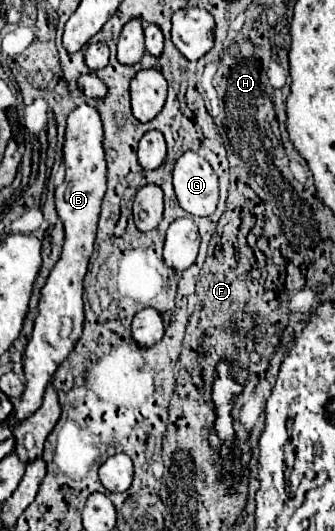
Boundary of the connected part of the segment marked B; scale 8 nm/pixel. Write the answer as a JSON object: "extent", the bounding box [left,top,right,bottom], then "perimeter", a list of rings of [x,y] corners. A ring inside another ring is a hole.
{"extent":[17,104,105,422],"perimeter":[[[79,104],[67,118],[67,132],[63,144],[63,164],[65,180],[55,190],[57,214],[65,228],[65,242],[57,264],[53,266],[45,286],[41,288],[41,298],[37,306],[37,318],[33,334],[25,350],[25,392],[17,404],[17,422],[31,416],[43,400],[43,392],[51,382],[57,366],[69,356],[75,342],[83,332],[83,278],[87,272],[87,262],[93,252],[97,220],[101,212],[101,200],[105,196],[105,152],[103,152],[103,124],[99,112],[89,104]],[[71,318],[73,330],[67,338],[59,336],[61,320]]]}

